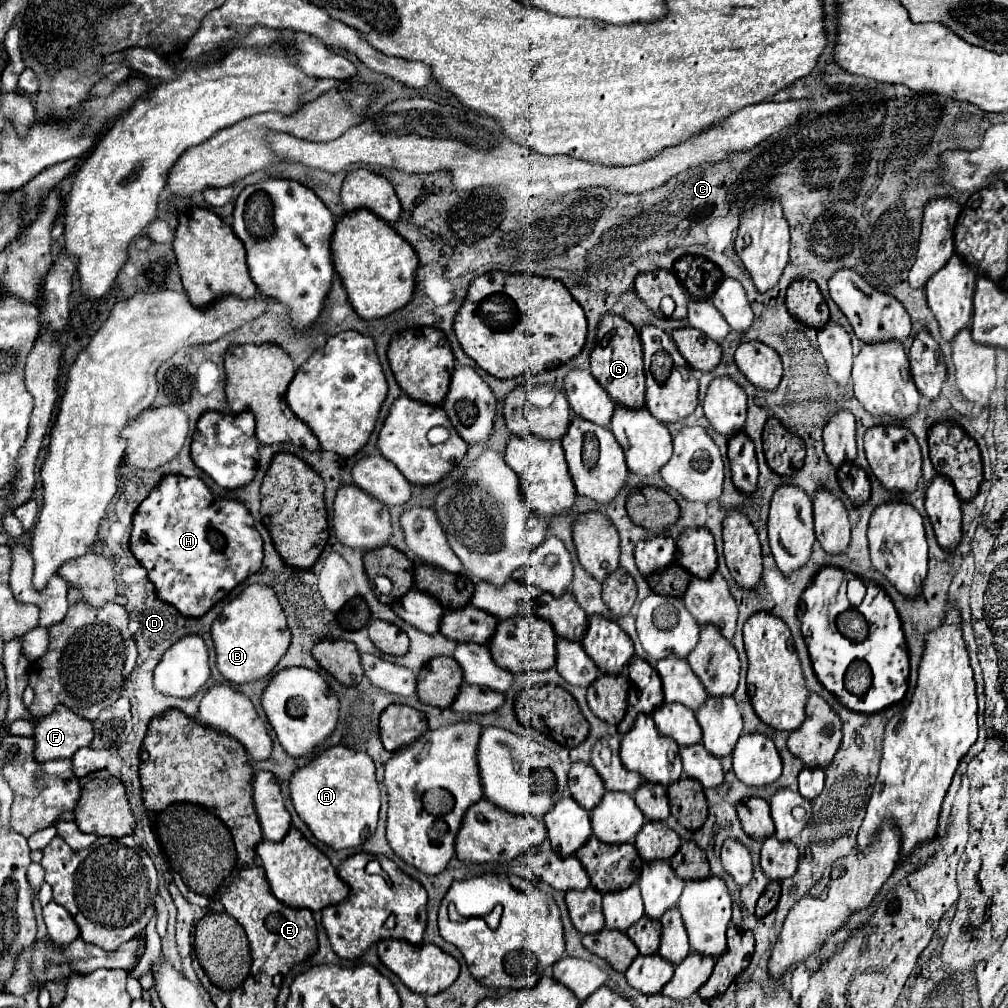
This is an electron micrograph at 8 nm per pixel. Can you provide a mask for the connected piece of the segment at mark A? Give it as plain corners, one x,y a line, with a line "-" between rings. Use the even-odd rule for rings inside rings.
341,745
331,747
295,771
289,787
297,815
331,849
359,847
367,831
377,829
381,793
375,779
375,763
365,753
355,753

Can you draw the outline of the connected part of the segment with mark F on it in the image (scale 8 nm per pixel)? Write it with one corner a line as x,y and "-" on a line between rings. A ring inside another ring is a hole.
55,707
49,717
35,721
35,759
71,759
81,747
93,741
93,723
75,715
67,707

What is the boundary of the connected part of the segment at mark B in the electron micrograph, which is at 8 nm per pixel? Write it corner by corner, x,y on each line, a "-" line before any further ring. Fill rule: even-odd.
249,585
239,597
227,603
213,621
211,637
217,653
219,673
235,685
253,683
267,677
289,649
289,629
275,591
267,585

